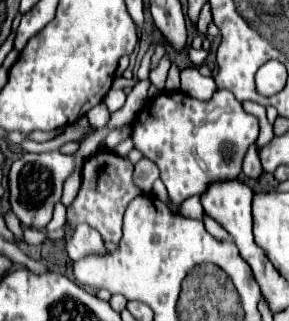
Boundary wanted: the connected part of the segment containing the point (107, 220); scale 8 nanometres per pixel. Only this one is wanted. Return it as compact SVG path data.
M108 148L96 150L96 154L90 156L82 166L82 184L80 184L78 196L68 206L68 212L66 212L68 230L66 230L64 240L72 236L72 232L76 230L80 222L86 222L88 226L96 228L102 234L104 242L120 242L124 210L128 208L132 198L144 194L132 182L132 172L134 172L134 164L128 160L128 156L120 156Z

